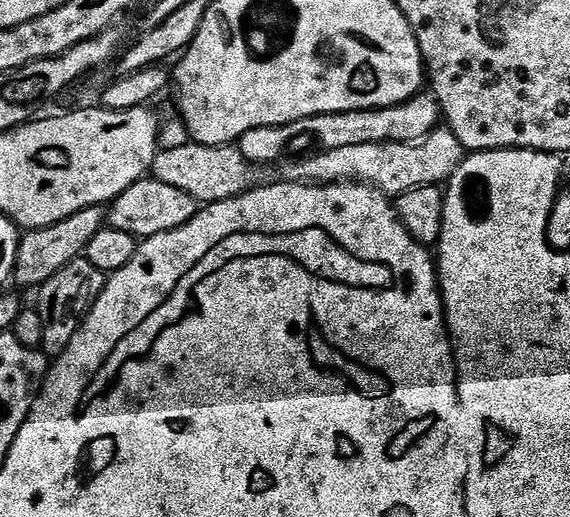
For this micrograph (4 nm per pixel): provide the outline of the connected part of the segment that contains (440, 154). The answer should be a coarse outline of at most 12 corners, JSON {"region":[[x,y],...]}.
{"region":[[447,127],[419,144],[317,151],[264,177],[239,147],[161,147],[155,179],[201,205],[270,184],[443,185],[466,150]]}

